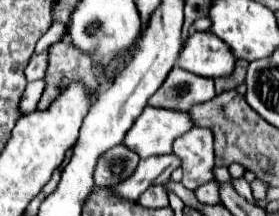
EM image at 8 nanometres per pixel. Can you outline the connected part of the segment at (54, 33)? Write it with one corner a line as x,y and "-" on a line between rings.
52,23
52,27
50,27
50,29
44,33
44,37
36,43
36,53
42,53
44,49
48,49
48,45
60,41
62,33
64,33
64,25
62,25
62,23

